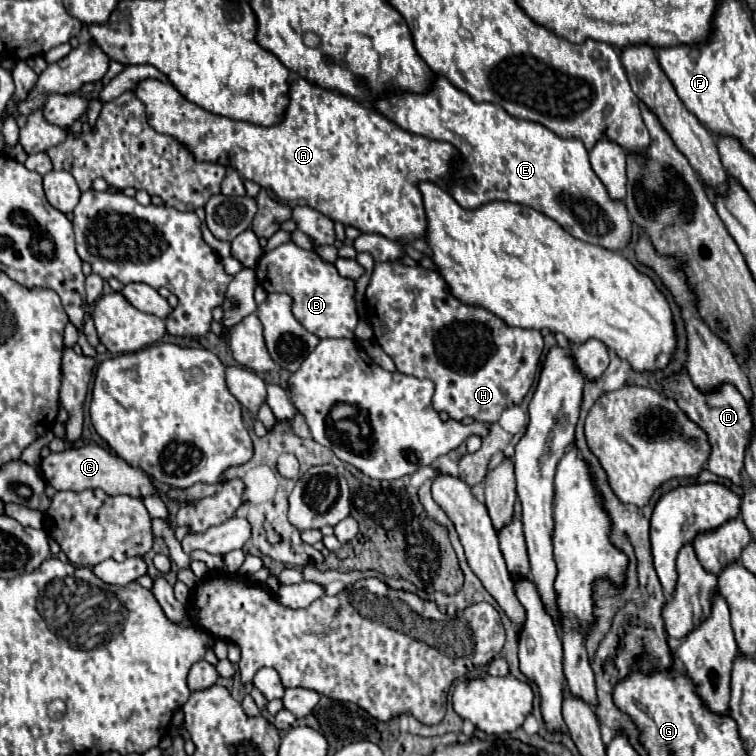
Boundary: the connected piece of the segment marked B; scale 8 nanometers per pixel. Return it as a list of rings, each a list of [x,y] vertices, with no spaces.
[[[285,242],[263,254],[255,272],[257,282],[267,292],[285,292],[293,298],[293,314],[311,334],[319,338],[355,338],[355,326],[360,319],[353,300],[355,282],[341,278],[337,268],[323,262],[315,252]]]

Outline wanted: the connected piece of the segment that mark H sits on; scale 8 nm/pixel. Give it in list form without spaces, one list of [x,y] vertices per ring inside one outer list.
[[[377,262],[367,286],[367,310],[375,342],[391,356],[397,370],[409,376],[433,380],[433,408],[437,412],[447,412],[457,422],[461,422],[465,416],[487,424],[497,422],[505,408],[521,404],[535,382],[543,354],[541,332],[511,328],[495,314],[459,302],[455,296],[451,296],[445,280],[433,270],[421,266]]]

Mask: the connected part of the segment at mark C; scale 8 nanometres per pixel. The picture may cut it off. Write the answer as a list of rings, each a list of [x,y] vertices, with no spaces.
[[[85,444],[79,448],[67,448],[63,452],[49,452],[39,462],[41,476],[47,484],[51,484],[55,490],[71,490],[71,492],[83,492],[85,488],[101,488],[103,492],[117,496],[127,494],[133,498],[151,496],[157,494],[157,488],[151,484],[151,478],[139,470],[131,468],[125,460],[121,460],[117,454],[97,446],[97,444]]]

